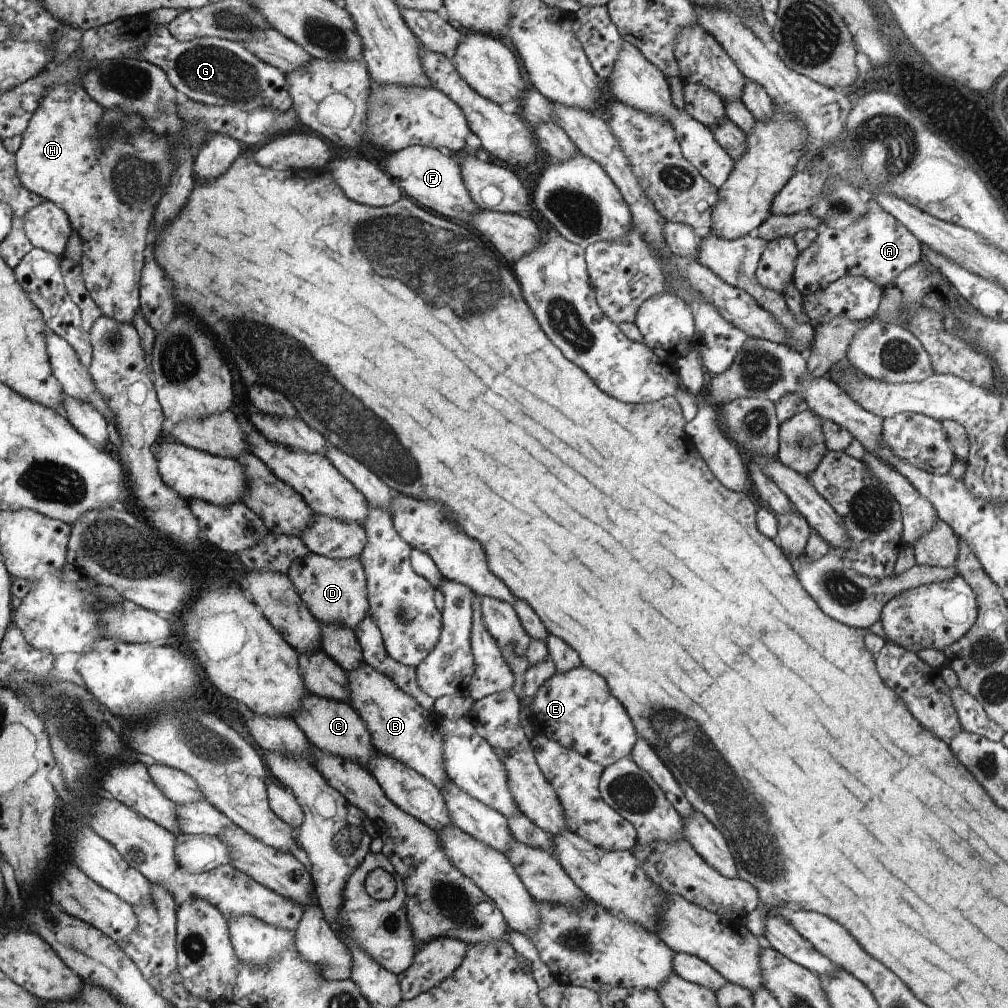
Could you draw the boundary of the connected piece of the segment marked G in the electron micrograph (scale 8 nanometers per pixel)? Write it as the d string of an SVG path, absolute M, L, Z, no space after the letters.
M160 25L138 52L139 58L162 68L176 91L206 105L236 105L251 113L258 108L274 108L287 112L293 108L288 77L246 50L242 43L217 37L174 38L167 25Z

